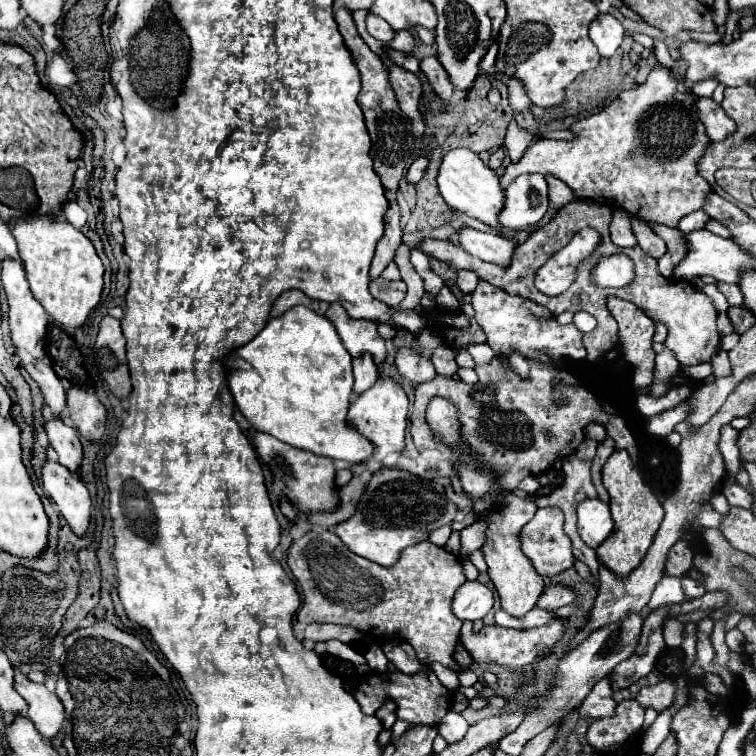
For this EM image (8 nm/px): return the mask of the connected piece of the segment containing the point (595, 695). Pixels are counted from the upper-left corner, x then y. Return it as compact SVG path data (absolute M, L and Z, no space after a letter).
M605 676L591 692L589 696L583 700L581 704L581 716L589 716L589 718L611 718L615 716L615 690L611 686L611 678Z

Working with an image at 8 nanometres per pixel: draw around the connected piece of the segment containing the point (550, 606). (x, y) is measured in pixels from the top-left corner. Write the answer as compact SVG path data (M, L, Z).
M547 584L543 588L543 594L539 596L535 608L541 608L541 610L547 610L549 614L553 614L553 610L571 604L575 598L577 598L577 592L573 588L563 586L563 584Z

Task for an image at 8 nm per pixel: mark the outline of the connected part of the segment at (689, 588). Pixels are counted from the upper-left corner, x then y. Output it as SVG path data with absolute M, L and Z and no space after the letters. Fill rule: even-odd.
M687 576L682 578L681 585L686 598L699 598L706 592L702 583Z

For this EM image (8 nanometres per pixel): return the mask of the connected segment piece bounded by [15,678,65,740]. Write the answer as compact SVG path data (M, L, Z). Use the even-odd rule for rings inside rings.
M15 680L15 690L27 702L27 718L35 724L37 732L45 738L53 738L65 726L65 712L59 698L45 688L45 684L33 680Z

